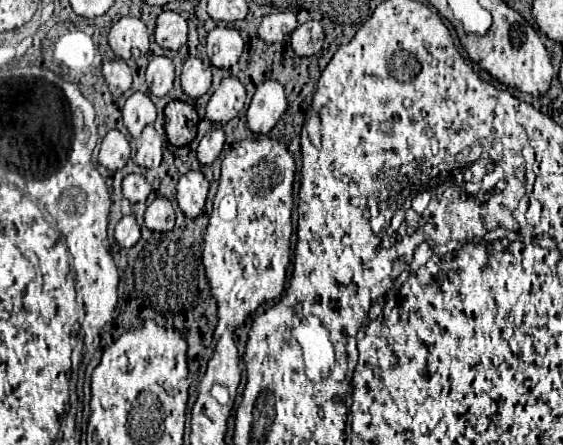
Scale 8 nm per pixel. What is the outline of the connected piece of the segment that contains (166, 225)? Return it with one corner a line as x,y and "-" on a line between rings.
165,197
155,199
145,211
145,227
149,231
165,233
165,231
171,231
173,225
175,225
175,209
171,201

